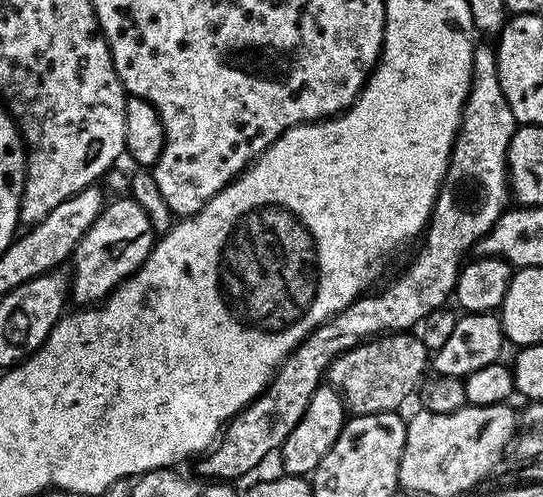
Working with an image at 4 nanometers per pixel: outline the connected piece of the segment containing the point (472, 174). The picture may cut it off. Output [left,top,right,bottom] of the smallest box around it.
[197,46,515,481]

